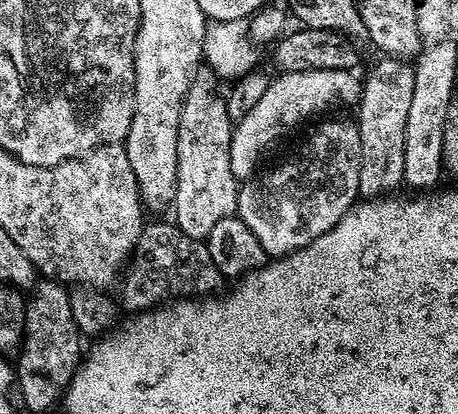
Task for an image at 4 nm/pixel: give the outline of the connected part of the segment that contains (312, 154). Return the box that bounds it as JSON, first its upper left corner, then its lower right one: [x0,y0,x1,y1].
[237,121,361,256]

